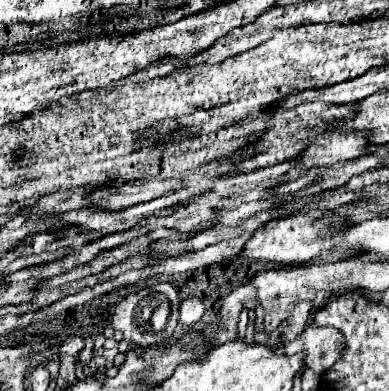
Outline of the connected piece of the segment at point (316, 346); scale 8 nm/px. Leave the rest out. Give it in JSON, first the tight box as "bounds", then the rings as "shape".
{"bounds":[282,324,344,374],"shape":[[[316,324],[306,326],[302,336],[292,342],[282,344],[282,352],[286,356],[304,354],[304,364],[316,374],[326,372],[340,358],[344,348],[344,336],[336,328],[318,328]]]}

